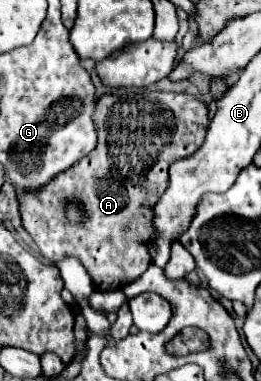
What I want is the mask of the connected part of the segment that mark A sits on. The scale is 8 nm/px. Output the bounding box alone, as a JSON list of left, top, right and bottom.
[19,89,209,291]

